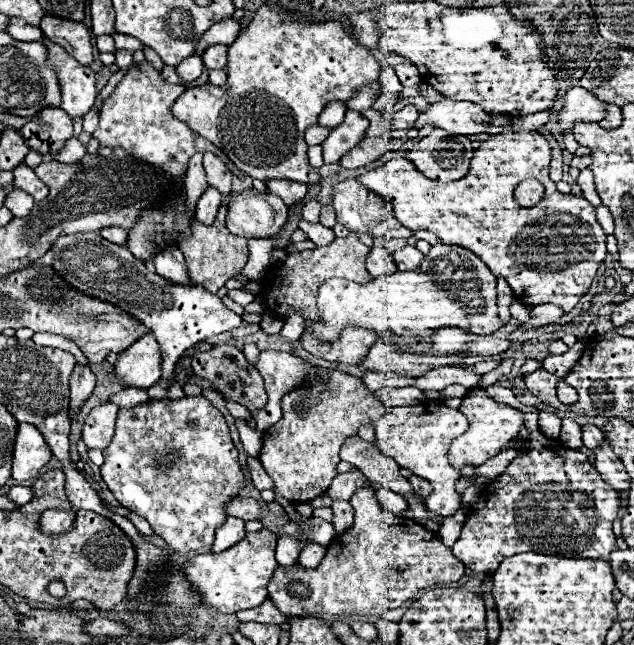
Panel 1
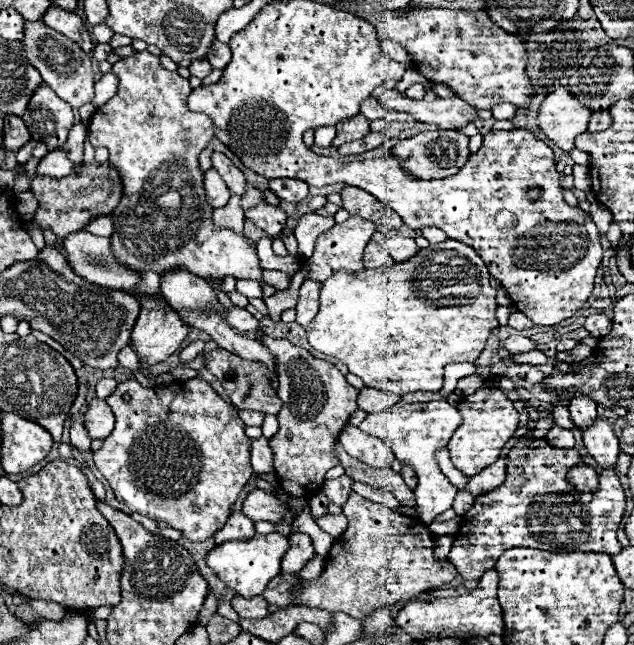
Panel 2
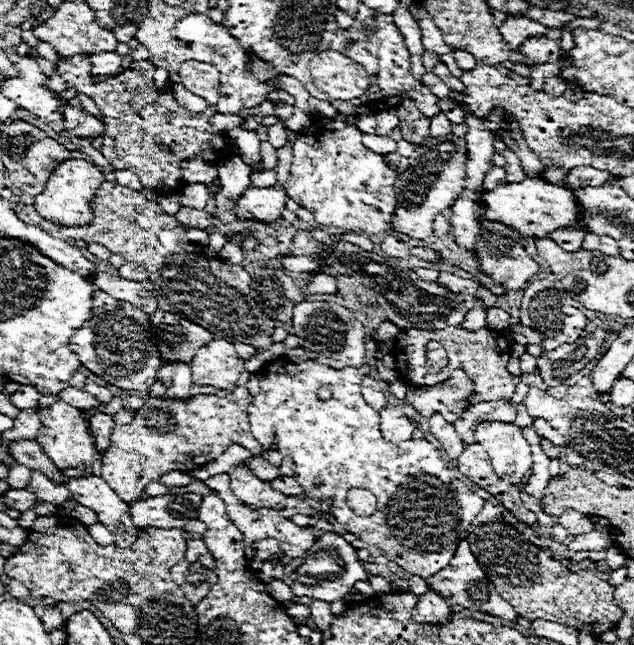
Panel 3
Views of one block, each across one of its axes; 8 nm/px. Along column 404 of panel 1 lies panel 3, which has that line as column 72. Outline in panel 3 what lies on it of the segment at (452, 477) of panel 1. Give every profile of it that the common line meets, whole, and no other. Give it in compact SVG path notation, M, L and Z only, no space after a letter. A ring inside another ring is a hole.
M58 400L48 408L38 410L40 418L40 432L36 436L36 442L40 444L42 452L58 466L60 470L64 468L80 468L86 474L92 472L92 456L94 456L94 444L88 436L88 430L84 426L84 420L80 418L80 410Z

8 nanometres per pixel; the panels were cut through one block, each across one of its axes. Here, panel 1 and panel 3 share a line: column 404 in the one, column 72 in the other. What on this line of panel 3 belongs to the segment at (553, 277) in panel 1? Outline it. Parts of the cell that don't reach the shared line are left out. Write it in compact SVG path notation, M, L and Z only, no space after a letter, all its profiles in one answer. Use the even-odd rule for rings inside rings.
M80 158L66 160L52 172L52 176L46 182L46 188L34 198L34 206L36 206L36 210L42 218L46 218L54 224L86 226L94 218L90 202L92 202L92 198L94 198L94 194L96 194L96 190L100 188L102 182L104 182L104 174L92 162L86 162L86 160L80 160Z

